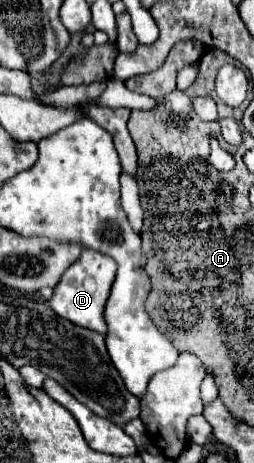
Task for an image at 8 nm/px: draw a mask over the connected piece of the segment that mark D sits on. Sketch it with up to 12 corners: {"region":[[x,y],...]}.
{"region":[[93,249],[63,273],[49,307],[105,333],[115,261]]}

